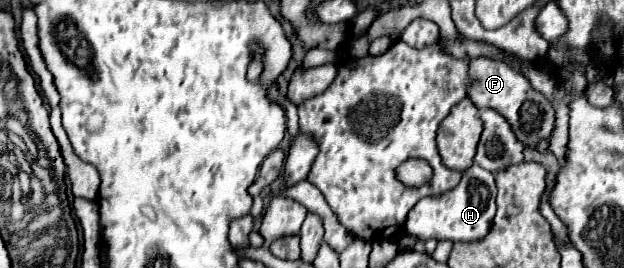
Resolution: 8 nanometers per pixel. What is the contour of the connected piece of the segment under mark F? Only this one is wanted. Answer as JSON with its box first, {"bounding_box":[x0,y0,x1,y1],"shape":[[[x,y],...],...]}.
{"bounding_box":[468,57,556,147],"shape":[[[478,57],[478,59],[470,59],[468,75],[470,75],[468,99],[478,109],[484,107],[496,109],[512,125],[512,131],[520,143],[534,147],[538,141],[550,139],[556,125],[554,105],[542,93],[536,93],[536,89],[532,89],[530,81],[520,71],[508,67],[502,61]]]}

